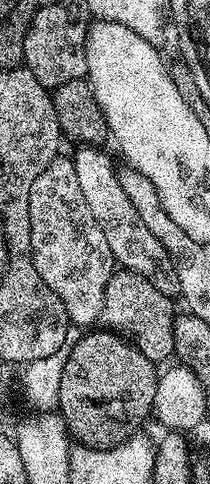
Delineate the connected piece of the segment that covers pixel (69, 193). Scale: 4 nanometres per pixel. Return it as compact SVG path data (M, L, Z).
M56 155L50 166L46 166L46 170L42 170L38 178L34 178L34 186L30 186L32 261L36 267L36 275L40 276L61 298L71 323L76 326L81 326L80 324L92 326L99 321L106 282L110 282L112 273L117 271L118 265L110 245L106 242L106 234L102 234L102 226L94 222L94 214L90 214L90 206L86 206L86 194L82 194L82 186L78 183L75 159L71 155L64 155Z

